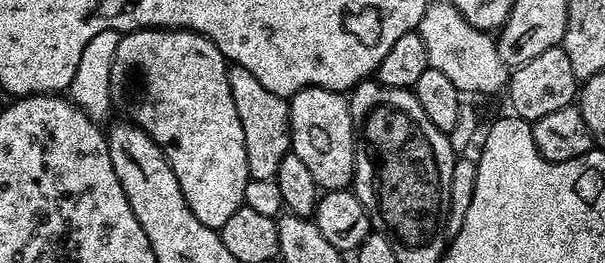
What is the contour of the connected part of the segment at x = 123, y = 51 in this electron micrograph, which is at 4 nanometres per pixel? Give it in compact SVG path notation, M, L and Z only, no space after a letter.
M157 28L125 33L114 52L110 72L113 103L117 107L120 105L128 113L125 115L159 144L174 176L178 176L178 184L190 212L214 231L219 231L220 226L244 205L249 179L246 140L242 120L238 120L238 108L234 108L234 96L230 92L229 65L224 53L206 35L193 30Z

